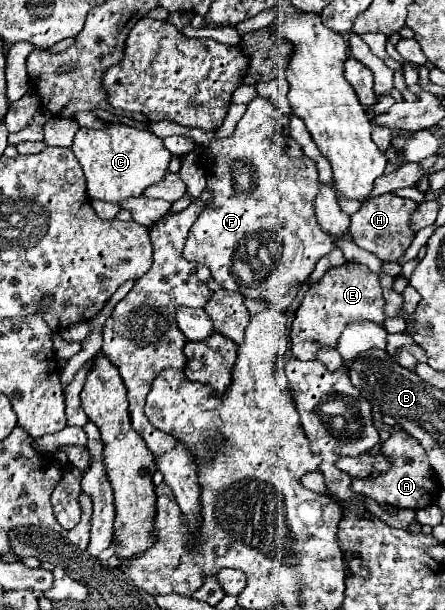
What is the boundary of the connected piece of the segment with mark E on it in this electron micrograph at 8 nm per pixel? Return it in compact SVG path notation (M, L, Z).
M342 264L338 268L330 268L316 284L308 288L300 308L296 310L296 318L290 330L290 350L298 360L316 360L318 348L330 346L336 348L338 336L350 322L370 320L376 324L384 322L384 298L382 288L378 284L378 276L370 272L370 268L362 268L362 264Z

